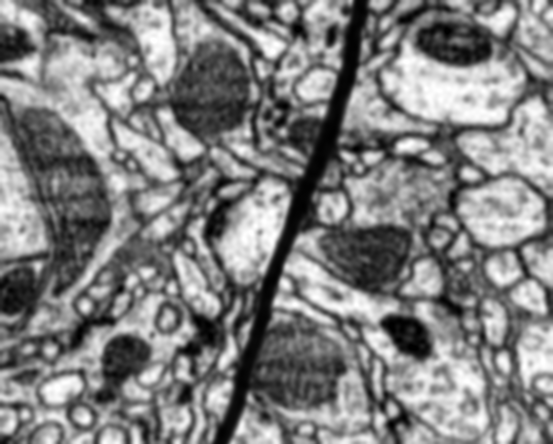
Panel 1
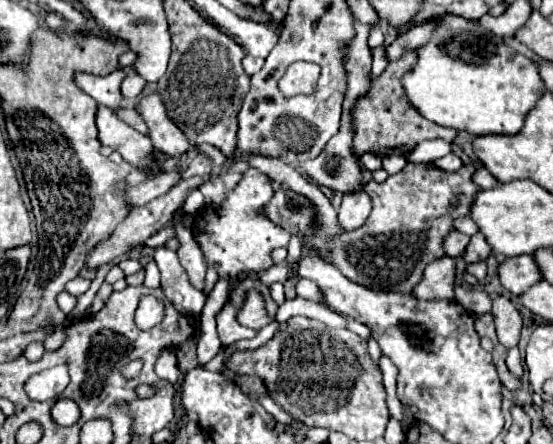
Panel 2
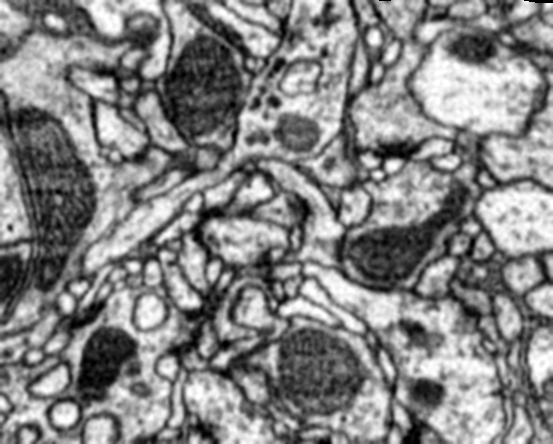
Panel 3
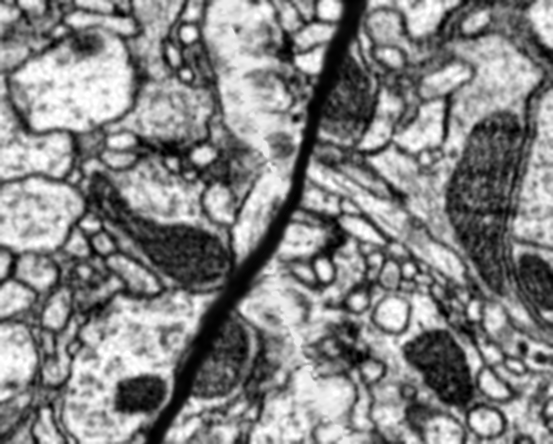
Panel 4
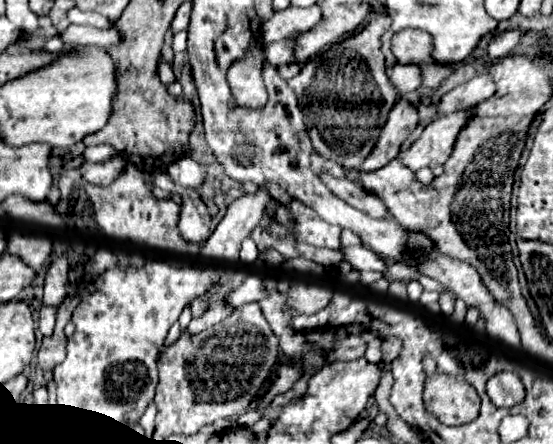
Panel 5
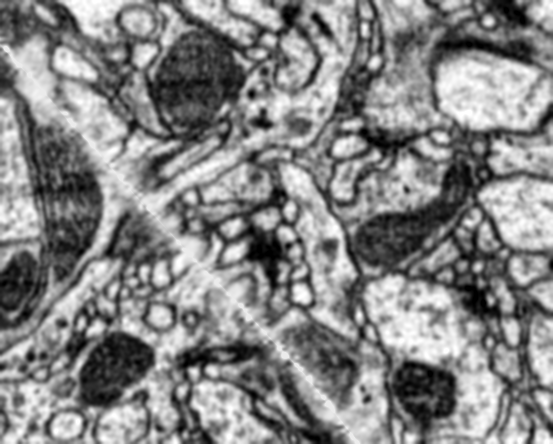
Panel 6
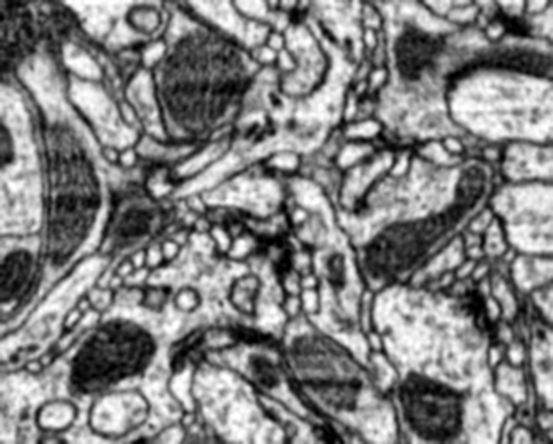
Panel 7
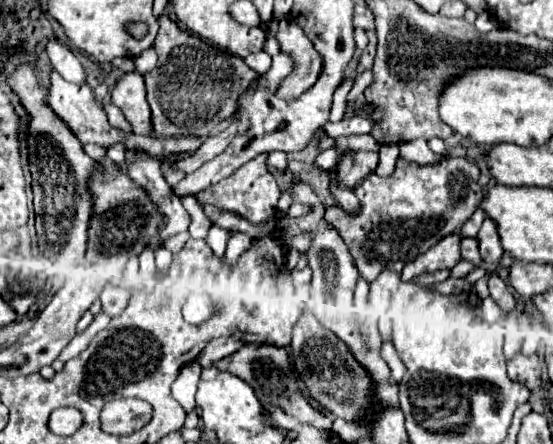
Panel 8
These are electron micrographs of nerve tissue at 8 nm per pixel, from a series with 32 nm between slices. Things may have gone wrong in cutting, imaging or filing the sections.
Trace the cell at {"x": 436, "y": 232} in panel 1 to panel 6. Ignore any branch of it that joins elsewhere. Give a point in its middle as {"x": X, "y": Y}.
{"x": 468, "y": 240}

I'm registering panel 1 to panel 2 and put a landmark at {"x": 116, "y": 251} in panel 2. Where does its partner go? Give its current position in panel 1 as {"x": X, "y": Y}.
{"x": 135, "y": 257}

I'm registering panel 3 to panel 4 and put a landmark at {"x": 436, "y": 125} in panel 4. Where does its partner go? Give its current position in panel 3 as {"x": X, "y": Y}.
{"x": 101, "y": 124}

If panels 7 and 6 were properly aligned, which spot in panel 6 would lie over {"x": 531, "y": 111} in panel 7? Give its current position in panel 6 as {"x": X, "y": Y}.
{"x": 520, "y": 101}

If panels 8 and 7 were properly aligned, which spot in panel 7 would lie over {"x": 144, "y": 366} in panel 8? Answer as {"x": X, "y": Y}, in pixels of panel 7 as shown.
{"x": 137, "y": 360}

